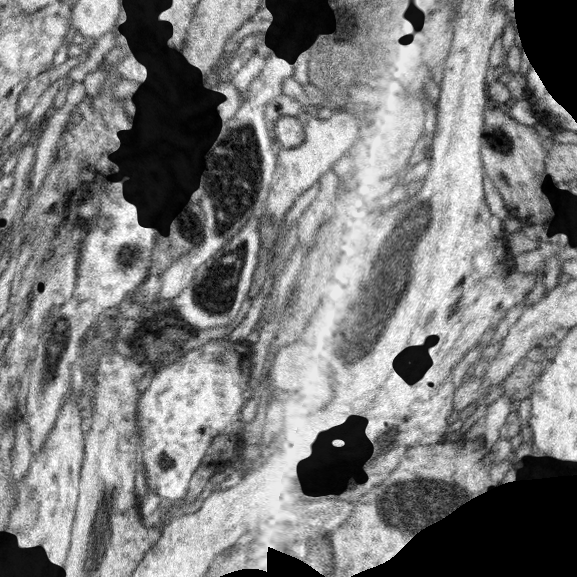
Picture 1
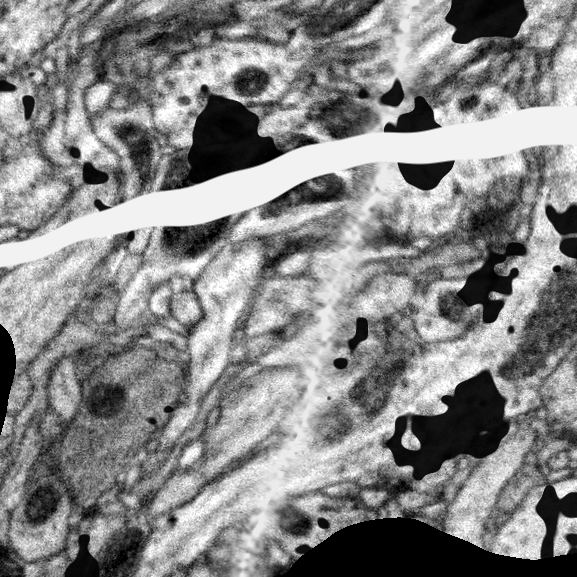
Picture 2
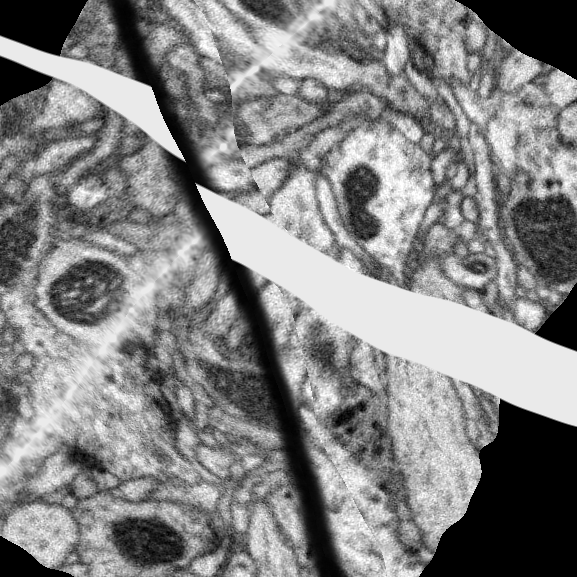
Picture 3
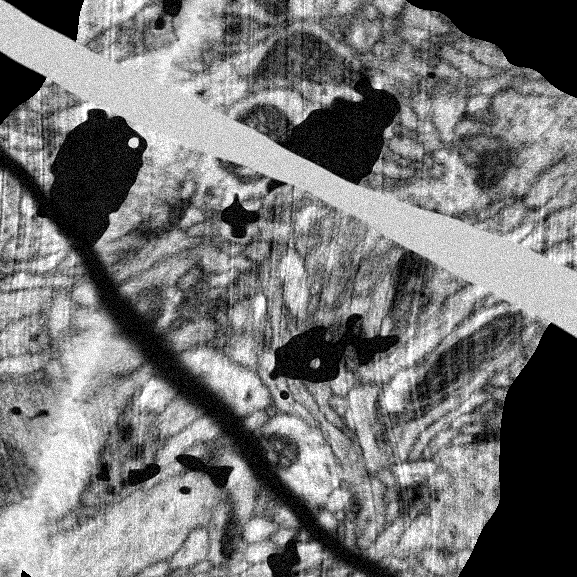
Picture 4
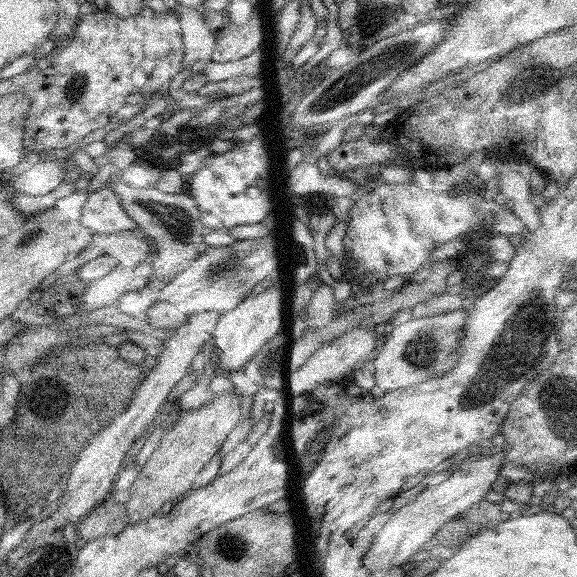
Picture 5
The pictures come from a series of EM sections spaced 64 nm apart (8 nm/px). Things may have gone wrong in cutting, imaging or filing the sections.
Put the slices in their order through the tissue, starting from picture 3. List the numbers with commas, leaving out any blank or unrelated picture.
3, 4, 5, 2, 1

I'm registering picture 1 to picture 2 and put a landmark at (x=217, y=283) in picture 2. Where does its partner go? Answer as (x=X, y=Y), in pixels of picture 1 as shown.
(x=286, y=174)

